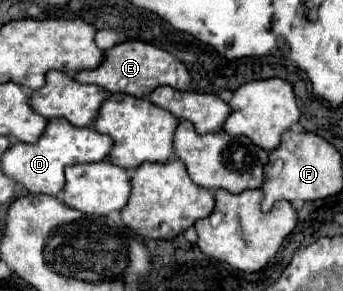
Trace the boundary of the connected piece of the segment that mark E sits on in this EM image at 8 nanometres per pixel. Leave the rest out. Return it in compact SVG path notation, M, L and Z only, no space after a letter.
M127 40L105 50L105 58L95 70L75 72L73 80L81 84L95 84L105 90L111 88L110 93L131 94L131 96L145 96L153 88L163 86L163 84L175 90L189 90L189 84L191 84L191 76L183 62L179 62L173 54L161 48L147 42L139 42L139 40Z

